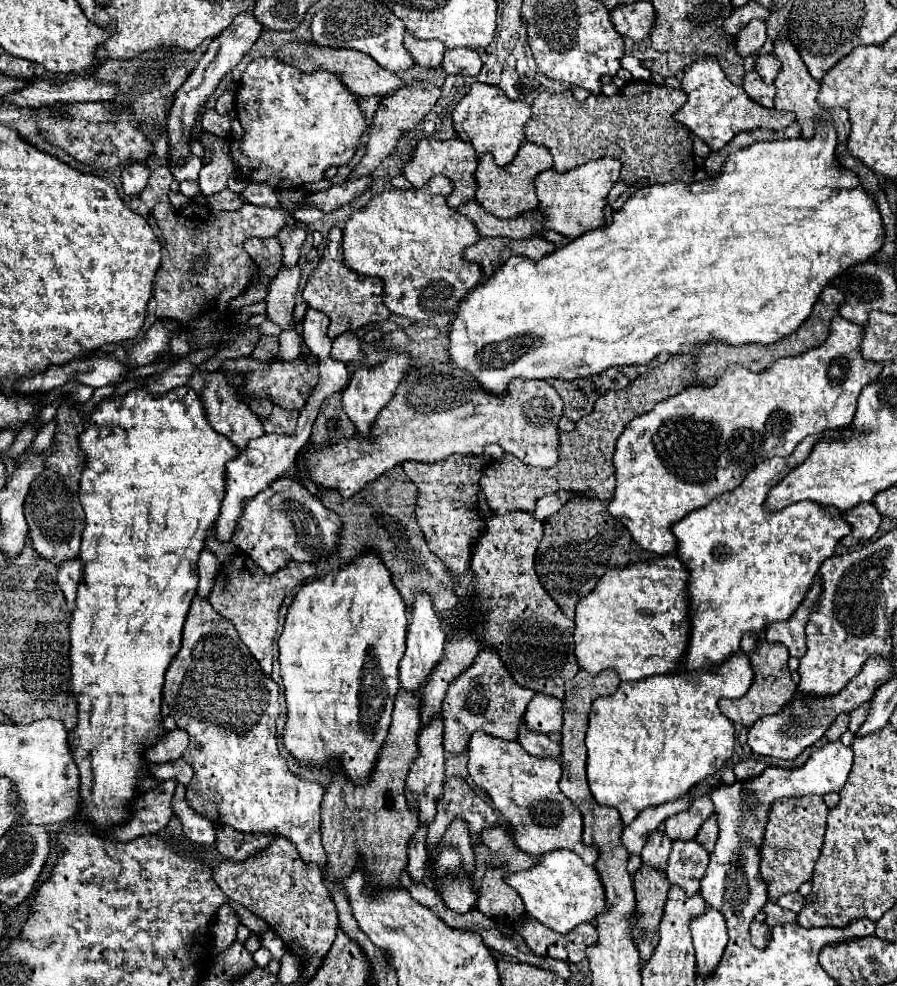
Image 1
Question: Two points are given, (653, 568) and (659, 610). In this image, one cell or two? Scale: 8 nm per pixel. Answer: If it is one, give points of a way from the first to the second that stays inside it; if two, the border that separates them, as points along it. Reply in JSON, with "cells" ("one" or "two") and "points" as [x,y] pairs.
{"cells":"one","points":[[674,580],[669,603],[664,606]]}

